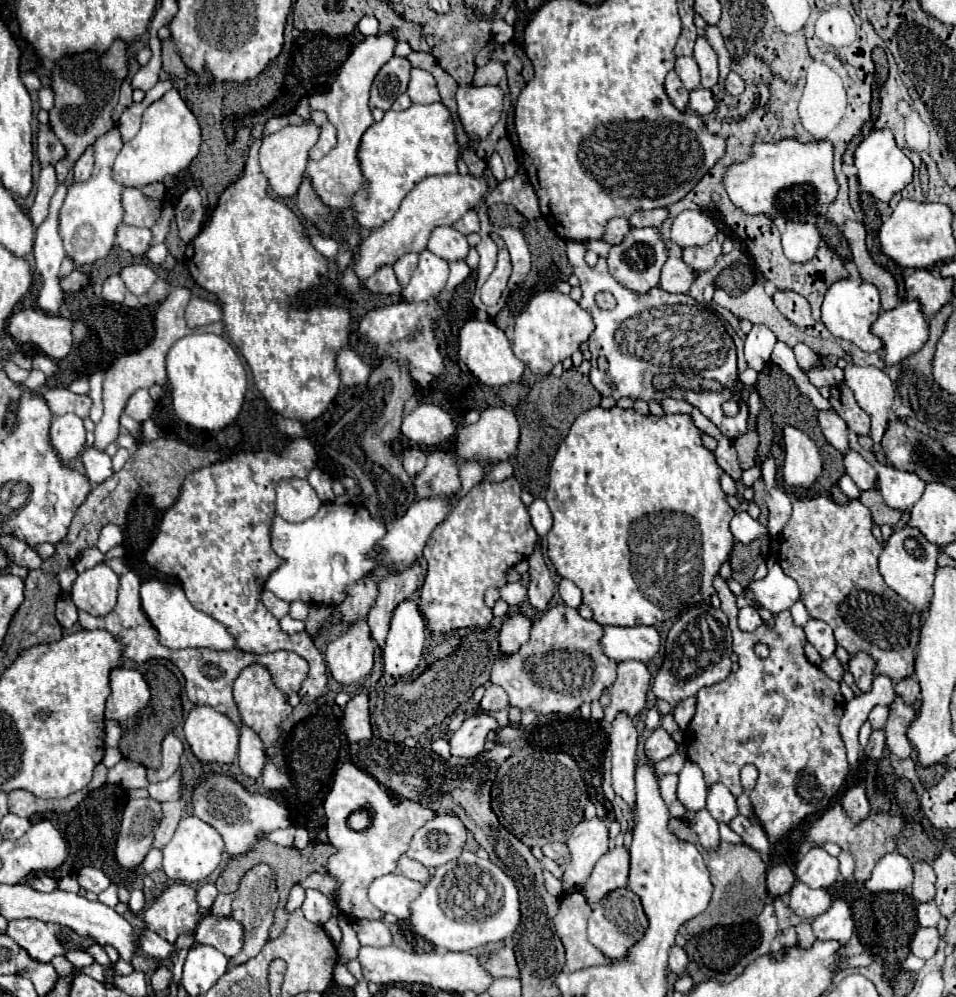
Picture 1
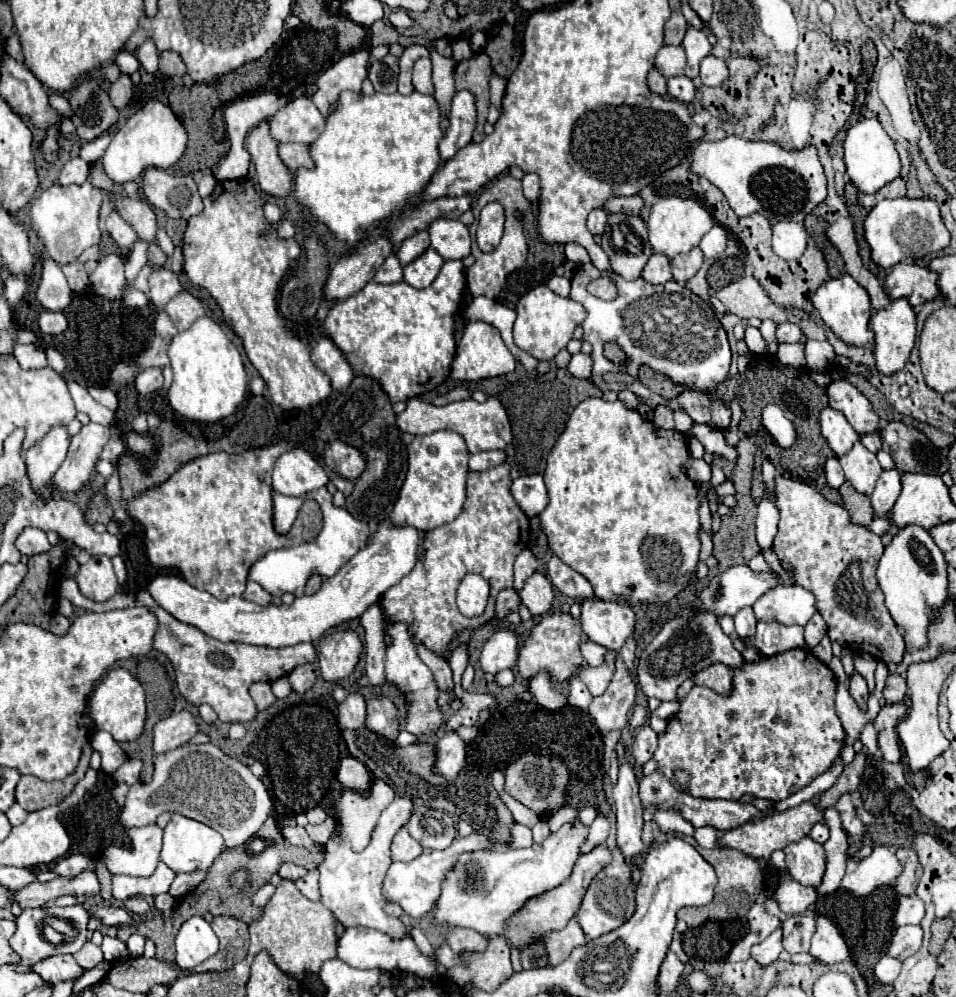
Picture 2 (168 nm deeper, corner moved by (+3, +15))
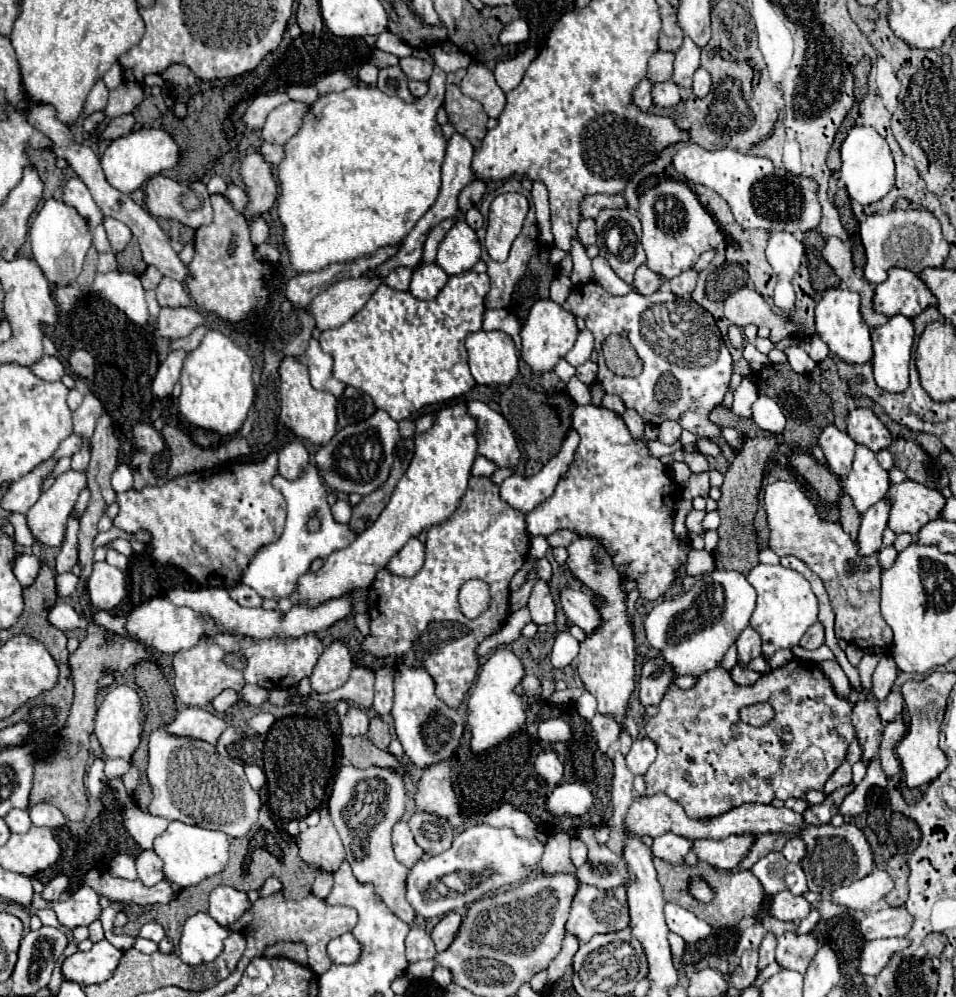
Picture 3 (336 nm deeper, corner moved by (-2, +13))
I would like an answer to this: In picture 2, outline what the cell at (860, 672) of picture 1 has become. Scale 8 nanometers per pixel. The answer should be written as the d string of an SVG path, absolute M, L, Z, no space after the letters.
M857 672L849 678L849 694L853 696L853 700L857 702L857 706L861 710L867 710L867 694L869 694L869 690L867 690L867 684L865 684L863 676L859 676Z

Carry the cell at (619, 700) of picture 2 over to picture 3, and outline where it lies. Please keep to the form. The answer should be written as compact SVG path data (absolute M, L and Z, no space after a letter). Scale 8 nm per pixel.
M596 714L592 718L592 730L594 730L594 742L596 742L596 748L606 752L608 746L612 742L618 740L620 736L620 724L616 722L616 718L610 718L610 714Z

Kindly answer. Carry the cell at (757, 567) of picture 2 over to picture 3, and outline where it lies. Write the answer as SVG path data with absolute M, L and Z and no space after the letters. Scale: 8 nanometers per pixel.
M758 564L746 574L748 582L756 588L758 600L756 610L750 618L750 626L760 634L762 638L762 654L768 658L780 648L792 648L798 644L802 634L818 620L818 600L808 584L806 578L802 578L798 572L784 568L780 564Z

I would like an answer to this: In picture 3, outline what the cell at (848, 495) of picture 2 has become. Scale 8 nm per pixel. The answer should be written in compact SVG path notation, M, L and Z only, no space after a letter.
M842 492L840 500L838 500L838 508L840 508L842 528L852 536L852 540L856 540L858 530L860 530L860 522L862 522L862 514L858 514L858 510L854 510L854 502L846 492Z

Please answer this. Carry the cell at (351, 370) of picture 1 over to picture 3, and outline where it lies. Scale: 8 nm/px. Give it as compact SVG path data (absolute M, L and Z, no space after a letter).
M310 340L308 344L308 350L306 350L306 364L308 364L308 370L310 370L310 382L314 388L318 390L326 390L326 392L332 392L336 398L342 394L342 390L346 388L344 382L338 382L332 374L332 358L330 354L326 354L322 348L320 348L320 342L318 340Z

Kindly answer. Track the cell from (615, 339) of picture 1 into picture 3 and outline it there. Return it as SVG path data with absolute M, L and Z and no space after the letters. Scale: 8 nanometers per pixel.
M596 282L576 286L566 298L564 308L586 320L586 328L594 334L598 352L610 334L624 334L644 362L640 376L622 378L612 374L602 358L598 358L598 380L606 394L620 396L626 406L634 408L644 418L644 422L660 426L664 420L676 420L696 436L720 436L720 426L708 420L708 412L722 404L728 392L732 356L708 310L696 302L678 298L670 290L644 296L632 288L626 296L614 296L606 294Z

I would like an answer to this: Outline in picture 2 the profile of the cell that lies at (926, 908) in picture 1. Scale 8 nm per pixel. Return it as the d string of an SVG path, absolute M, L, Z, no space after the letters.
M907 896L897 900L897 910L891 922L893 928L901 928L905 925L919 925L921 918L925 916L925 904L917 896Z

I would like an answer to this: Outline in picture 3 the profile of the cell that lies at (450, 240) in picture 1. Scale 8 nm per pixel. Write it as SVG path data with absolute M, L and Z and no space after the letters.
M454 216L454 226L440 242L436 264L450 276L470 270L480 260L480 244L476 232L466 224L464 216Z

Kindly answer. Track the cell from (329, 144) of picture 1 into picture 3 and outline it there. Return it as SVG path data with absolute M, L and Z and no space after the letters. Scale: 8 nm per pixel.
M286 102L274 108L266 118L262 138L272 144L286 144L298 132L298 126L302 126L306 110L308 106L302 102Z

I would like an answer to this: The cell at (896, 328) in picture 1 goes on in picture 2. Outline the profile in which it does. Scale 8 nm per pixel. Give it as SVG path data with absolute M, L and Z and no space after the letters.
M905 298L893 300L887 310L873 312L869 328L875 332L875 368L891 376L909 360L915 344L915 312Z

